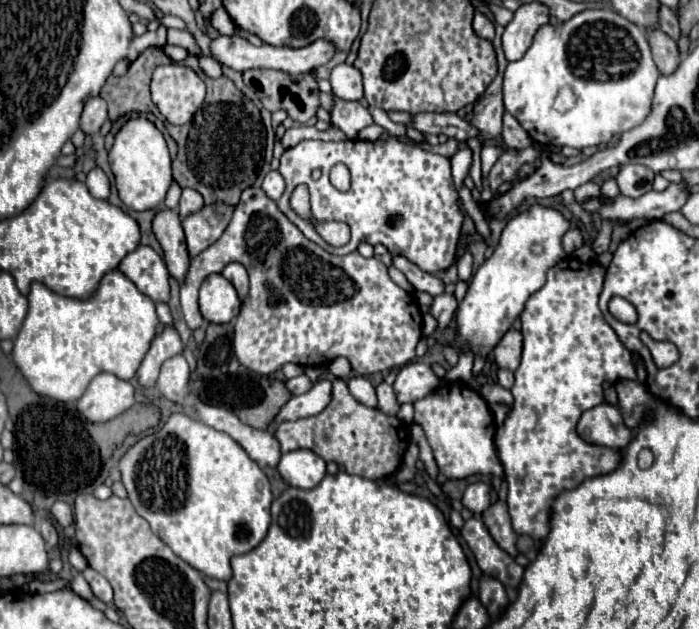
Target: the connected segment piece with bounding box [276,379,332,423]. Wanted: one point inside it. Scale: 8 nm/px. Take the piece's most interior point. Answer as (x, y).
(315, 401)

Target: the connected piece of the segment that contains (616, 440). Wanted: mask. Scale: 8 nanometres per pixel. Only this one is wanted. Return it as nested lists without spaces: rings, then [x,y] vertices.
[[[602,403],[590,411],[584,411],[578,423],[578,435],[594,445],[604,445],[612,449],[624,449],[632,433],[624,425],[624,417],[618,407]]]

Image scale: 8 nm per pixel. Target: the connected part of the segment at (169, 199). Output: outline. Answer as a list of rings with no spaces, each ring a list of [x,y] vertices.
[[[174,181],[174,183],[172,183],[172,187],[170,187],[170,191],[168,191],[168,195],[166,195],[164,207],[168,207],[168,209],[178,209],[180,193],[182,193],[182,189],[180,189],[180,185]]]

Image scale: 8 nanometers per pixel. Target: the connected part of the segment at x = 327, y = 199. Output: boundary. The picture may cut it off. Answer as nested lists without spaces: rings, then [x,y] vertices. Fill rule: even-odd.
[[[394,137],[386,141],[300,141],[296,147],[284,151],[278,171],[286,181],[286,191],[278,199],[278,209],[324,251],[332,255],[348,255],[356,251],[360,243],[382,243],[392,255],[402,255],[428,273],[438,273],[452,265],[462,227],[462,213],[458,209],[458,193],[452,185],[450,161],[446,157],[426,153],[420,147],[402,143]],[[334,163],[344,163],[352,173],[352,187],[344,193],[328,179]],[[316,167],[322,169],[318,181],[310,177]],[[298,183],[308,185],[312,215],[318,221],[344,221],[350,225],[352,239],[344,247],[330,247],[308,221],[302,221],[290,209],[288,199]]]

